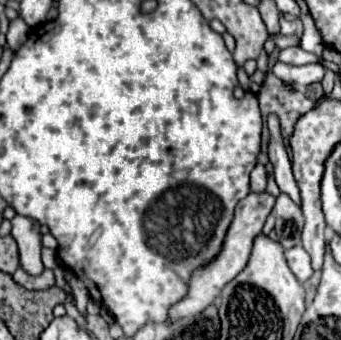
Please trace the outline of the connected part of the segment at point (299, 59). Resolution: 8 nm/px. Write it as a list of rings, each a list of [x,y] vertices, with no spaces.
[[[287,47],[279,53],[279,61],[287,65],[307,65],[307,63],[317,63],[319,59],[313,53],[303,51],[301,47]]]

